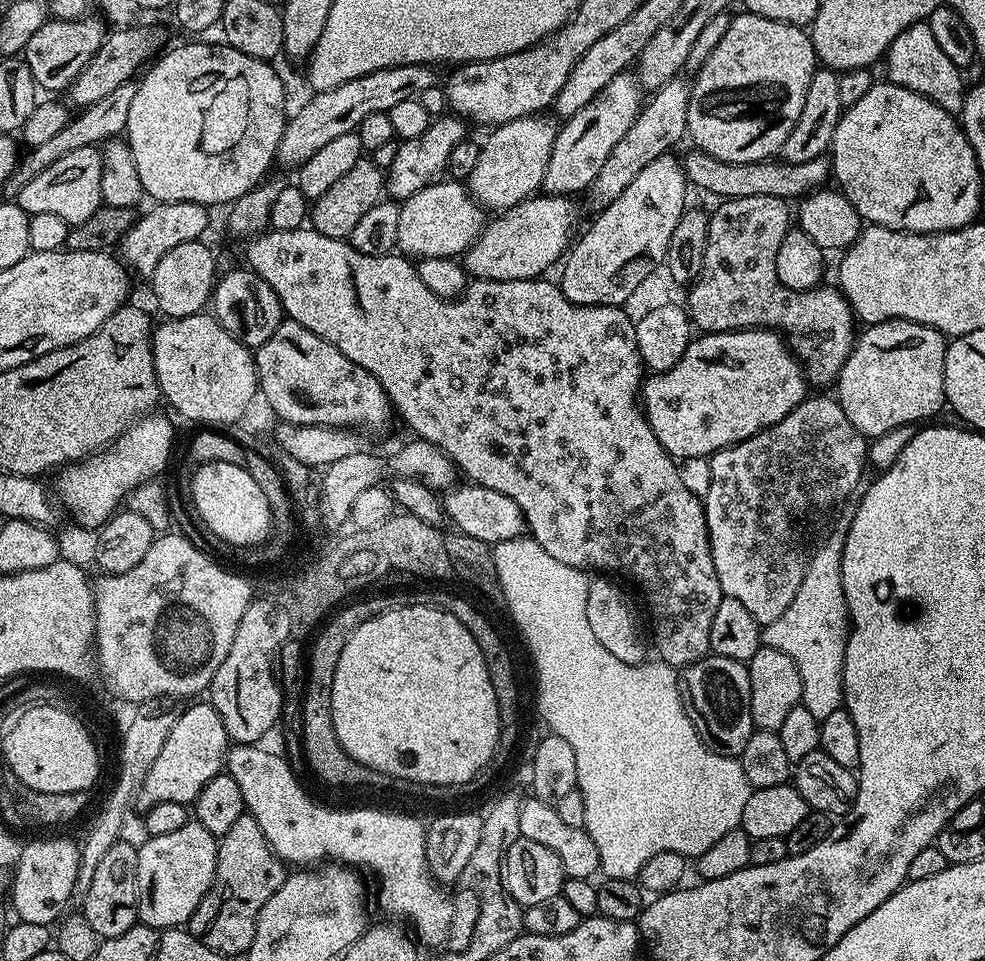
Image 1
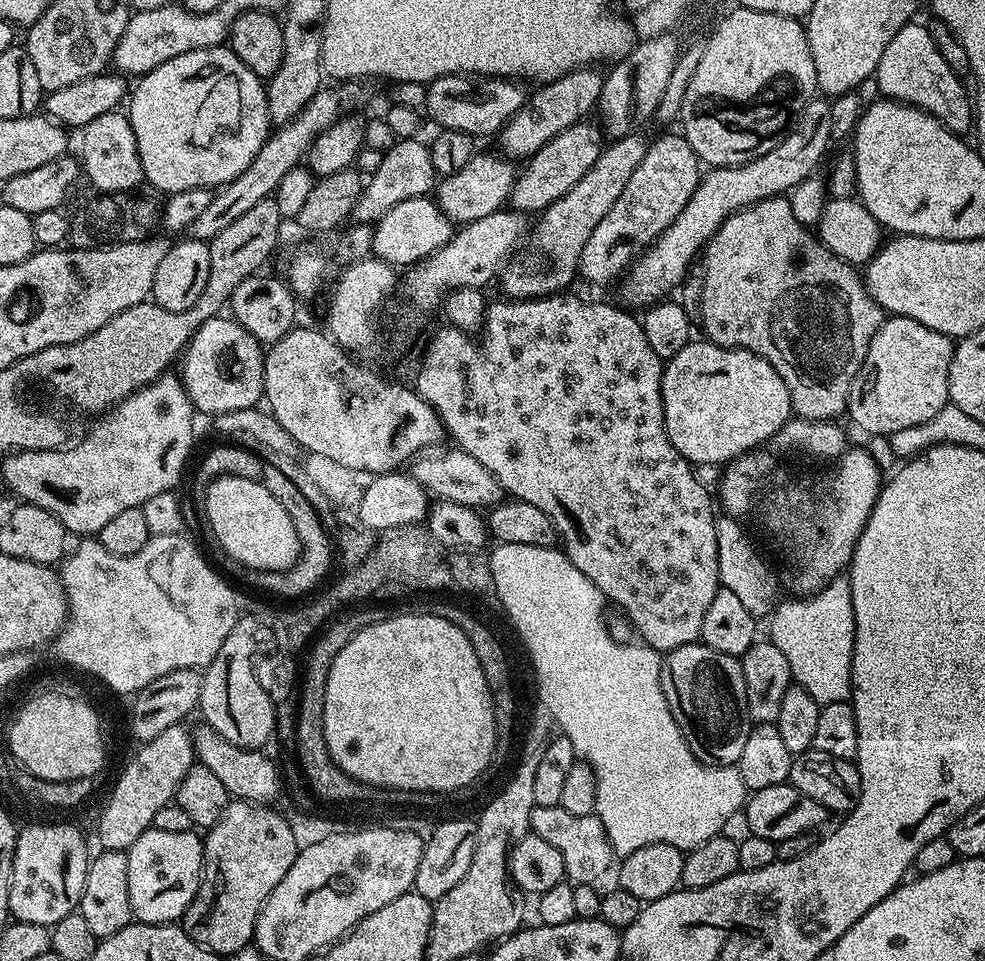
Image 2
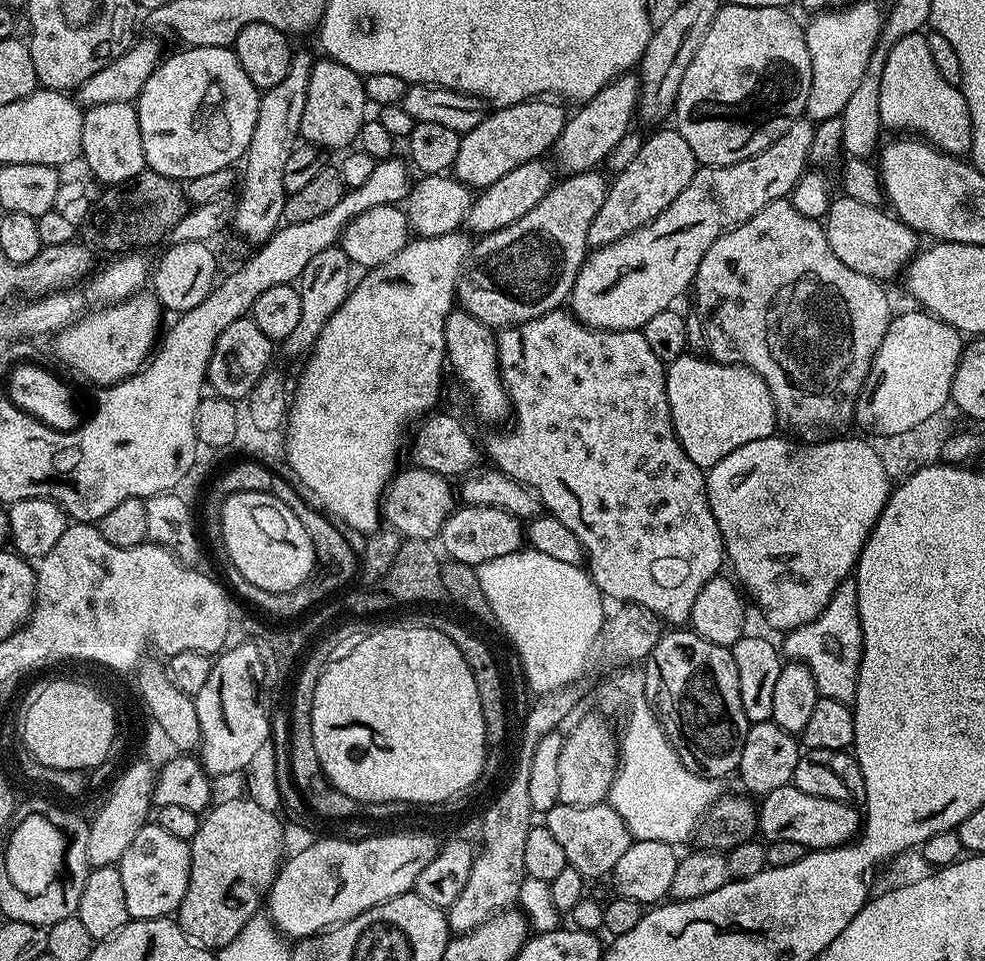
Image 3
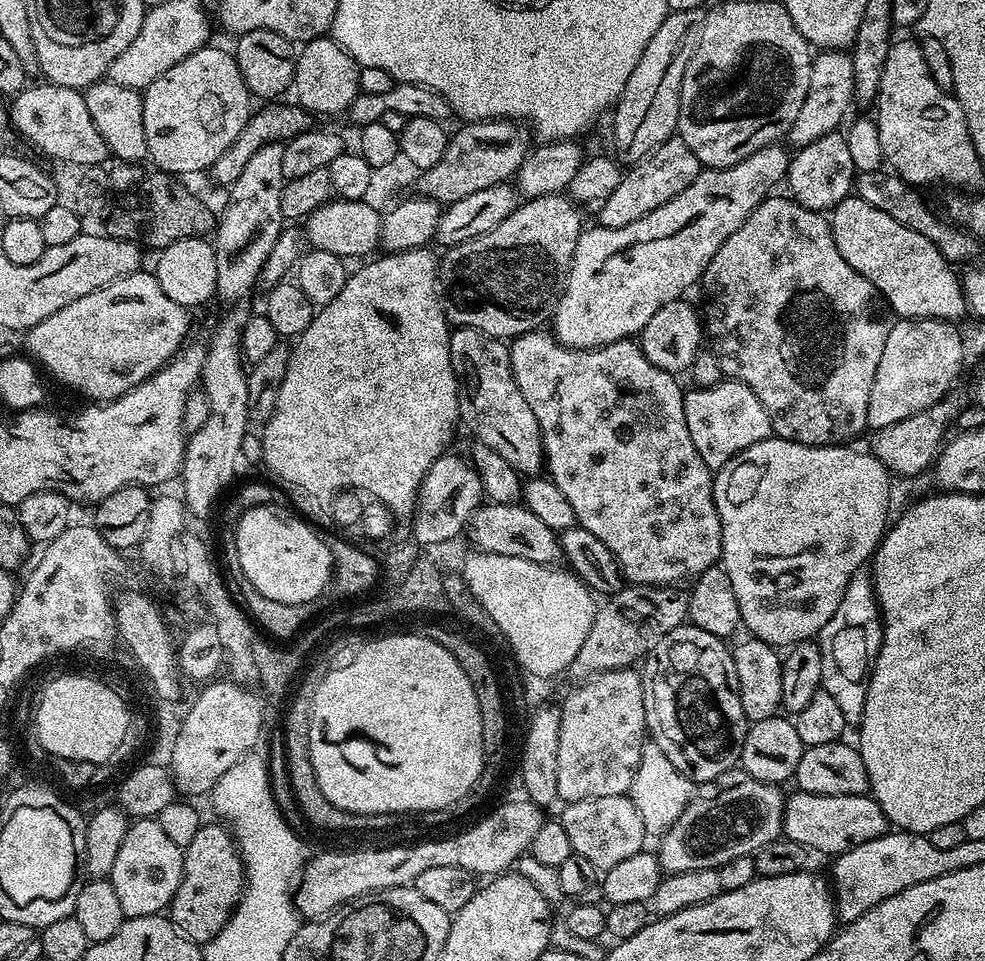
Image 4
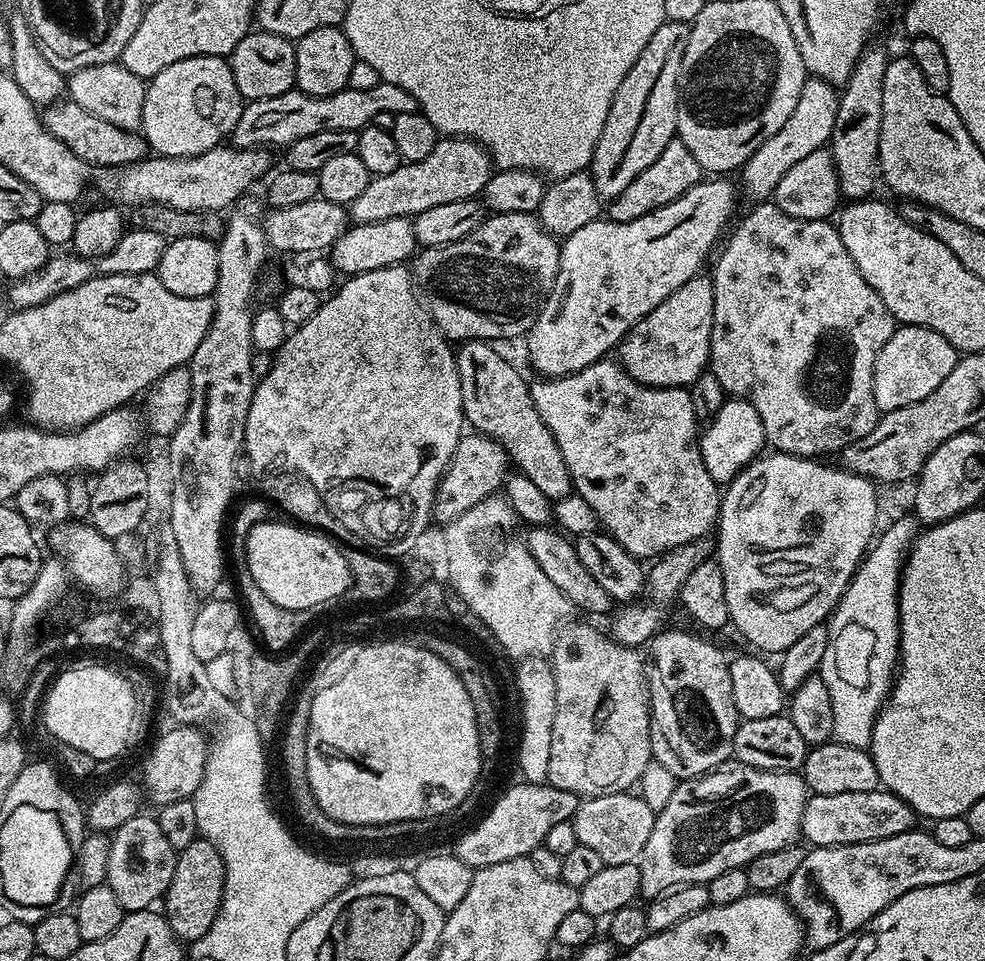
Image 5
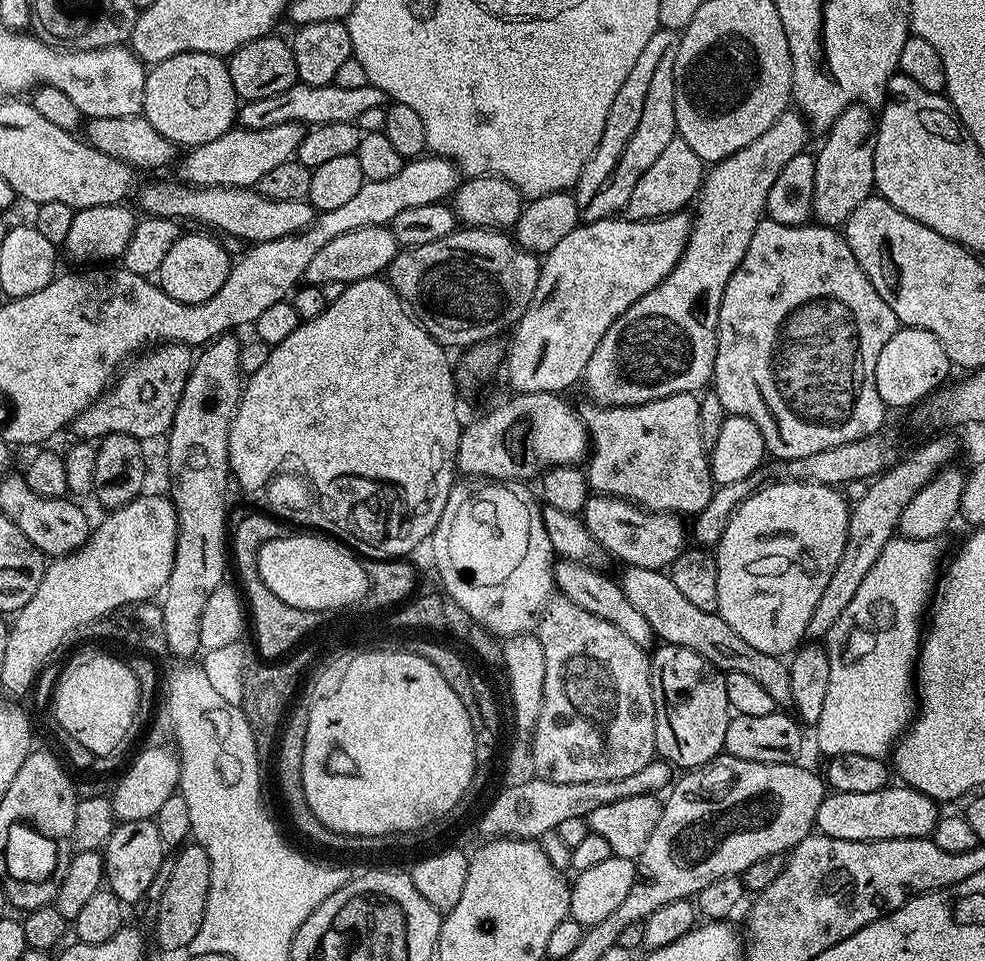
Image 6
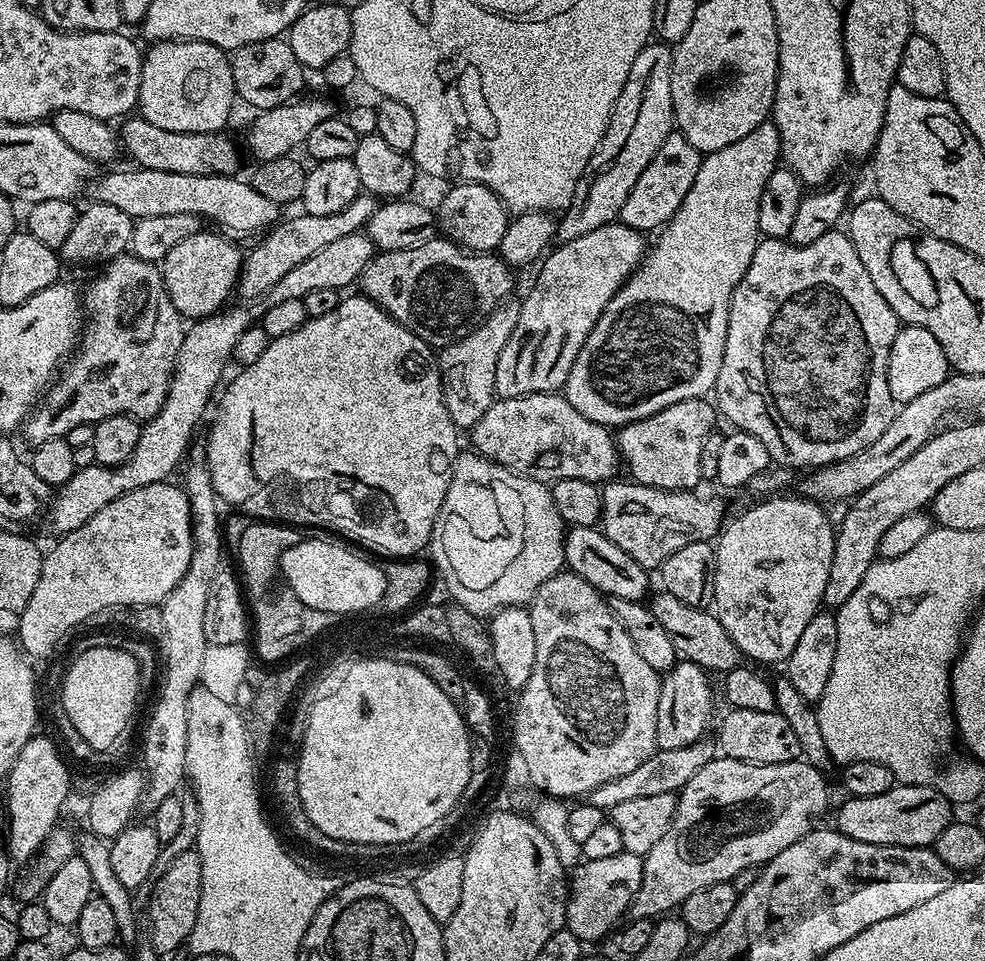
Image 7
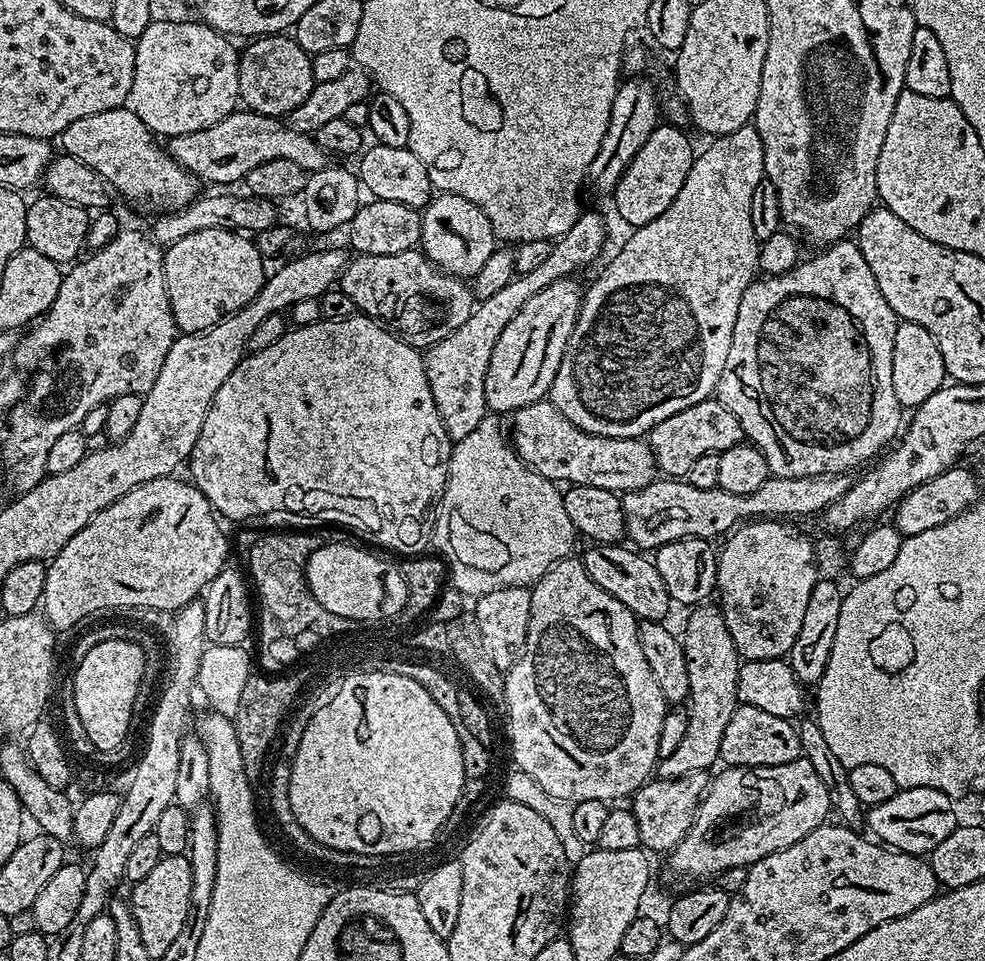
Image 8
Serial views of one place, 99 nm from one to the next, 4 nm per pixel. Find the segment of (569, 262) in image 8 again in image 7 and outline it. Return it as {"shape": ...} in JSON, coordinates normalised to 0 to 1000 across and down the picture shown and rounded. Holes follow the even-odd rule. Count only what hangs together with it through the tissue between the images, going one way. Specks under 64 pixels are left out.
{"shape":[[[509,314],[483,341],[446,363],[445,382],[449,410],[453,427],[464,446],[478,447],[505,415],[502,389],[506,383],[506,368],[510,368],[510,360],[518,356],[518,348],[522,348],[522,339],[528,326],[523,315],[516,315]]]}

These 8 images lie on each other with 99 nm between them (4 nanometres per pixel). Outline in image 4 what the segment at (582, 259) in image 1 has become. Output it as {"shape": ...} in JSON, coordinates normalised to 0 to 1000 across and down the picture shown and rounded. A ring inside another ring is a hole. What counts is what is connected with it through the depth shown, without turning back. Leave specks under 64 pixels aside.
{"shape":[[[683,139],[672,152],[668,152],[651,166],[647,166],[632,180],[627,194],[622,202],[616,206],[615,212],[607,222],[607,233],[610,237],[626,237],[627,235],[640,235],[648,227],[660,223],[660,219],[668,219],[676,210],[684,206],[684,202],[692,202],[705,185],[713,177],[710,164],[696,152],[696,148],[689,139]]]}

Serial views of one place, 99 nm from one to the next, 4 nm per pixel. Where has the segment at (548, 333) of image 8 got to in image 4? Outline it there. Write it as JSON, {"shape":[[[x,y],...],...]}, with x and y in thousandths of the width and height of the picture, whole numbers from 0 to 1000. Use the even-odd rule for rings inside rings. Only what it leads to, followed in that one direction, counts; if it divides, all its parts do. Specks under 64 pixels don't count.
{"shape":[[[791,149],[780,150],[740,175],[715,175],[692,202],[684,202],[680,210],[668,214],[668,219],[660,219],[660,223],[640,231],[640,235],[594,236],[587,248],[577,291],[558,334],[564,353],[577,362],[610,362],[645,351],[676,314],[691,311],[702,296],[710,297],[721,268],[729,264],[729,256],[761,227],[776,205],[787,197],[784,195],[799,184],[802,158],[799,153],[792,153]]]}

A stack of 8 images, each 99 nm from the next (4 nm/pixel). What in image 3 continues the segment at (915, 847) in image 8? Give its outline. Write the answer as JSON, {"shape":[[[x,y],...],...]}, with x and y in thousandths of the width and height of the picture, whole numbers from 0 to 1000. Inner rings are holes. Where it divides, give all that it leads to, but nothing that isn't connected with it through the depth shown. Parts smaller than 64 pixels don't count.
{"shape":[[[804,815],[782,822],[770,837],[770,866],[780,876],[810,876],[817,884],[853,882],[864,878],[874,862],[874,846],[866,838],[818,826]]]}

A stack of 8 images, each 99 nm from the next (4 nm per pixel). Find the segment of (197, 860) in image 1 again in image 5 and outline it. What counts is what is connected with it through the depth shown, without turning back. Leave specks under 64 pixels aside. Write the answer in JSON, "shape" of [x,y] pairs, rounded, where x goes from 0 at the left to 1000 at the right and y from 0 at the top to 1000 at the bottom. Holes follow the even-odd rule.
{"shape":[[[143,847],[132,851],[112,870],[112,901],[110,902],[110,924],[116,926],[120,939],[127,950],[145,949],[153,946],[154,941],[163,935],[173,922],[173,914],[177,914],[177,901],[181,888],[177,880],[164,868],[164,860],[160,860],[157,848]]]}

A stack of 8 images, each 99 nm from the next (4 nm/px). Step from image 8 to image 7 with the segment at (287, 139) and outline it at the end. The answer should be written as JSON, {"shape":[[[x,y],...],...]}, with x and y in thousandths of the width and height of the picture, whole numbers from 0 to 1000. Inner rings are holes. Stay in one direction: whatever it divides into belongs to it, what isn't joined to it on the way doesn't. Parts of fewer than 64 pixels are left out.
{"shape":[[[130,123],[125,126],[124,154],[138,165],[137,170],[144,175],[164,177],[177,181],[197,181],[198,183],[235,183],[244,171],[240,159],[240,150],[234,143],[222,137],[174,137],[156,131],[145,123]]]}

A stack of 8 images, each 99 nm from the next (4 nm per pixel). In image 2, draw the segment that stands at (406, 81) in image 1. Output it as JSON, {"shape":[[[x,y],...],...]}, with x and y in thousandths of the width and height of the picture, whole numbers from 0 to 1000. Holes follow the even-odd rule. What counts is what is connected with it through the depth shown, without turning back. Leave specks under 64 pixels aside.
{"shape":[[[345,85],[337,89],[341,92],[326,91],[325,95],[319,98],[319,102],[315,102],[315,106],[311,106],[311,110],[307,110],[307,114],[297,125],[291,125],[273,140],[266,156],[262,156],[262,160],[258,160],[258,169],[254,169],[254,173],[250,173],[250,177],[246,177],[246,181],[242,181],[242,185],[226,193],[216,203],[213,214],[209,214],[209,220],[201,227],[197,227],[197,231],[189,238],[190,245],[196,250],[208,252],[215,250],[221,243],[225,243],[225,239],[229,239],[229,235],[236,234],[245,223],[250,223],[250,219],[262,214],[262,210],[273,207],[279,201],[282,189],[286,189],[286,184],[294,181],[294,177],[310,165],[317,149],[340,125],[364,113],[361,111],[370,104],[368,88],[369,86],[365,85]]]}

